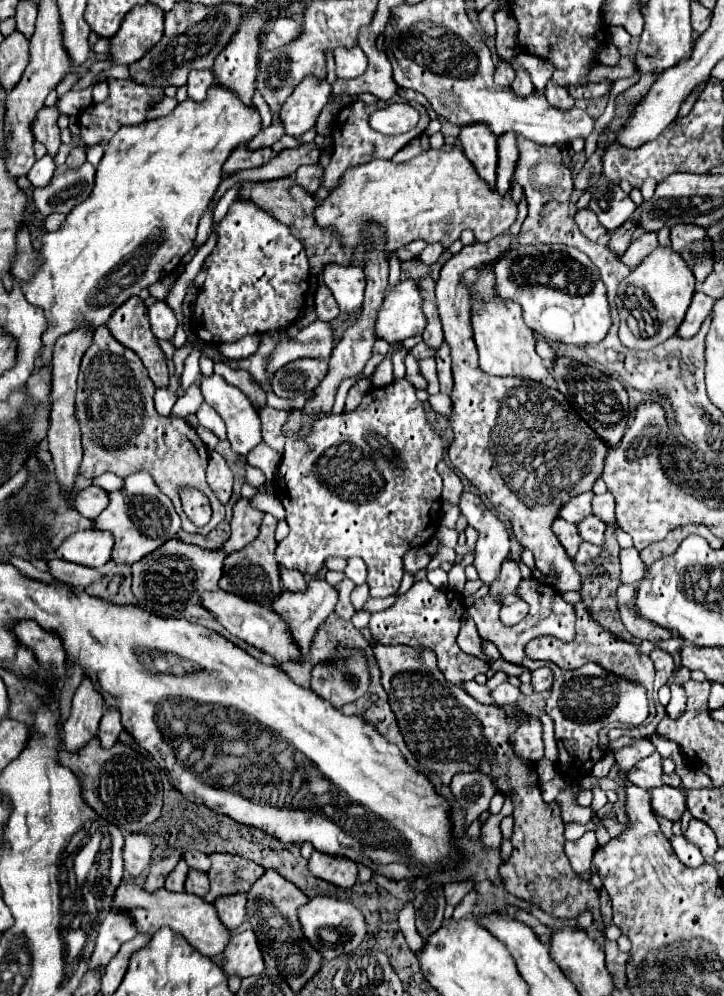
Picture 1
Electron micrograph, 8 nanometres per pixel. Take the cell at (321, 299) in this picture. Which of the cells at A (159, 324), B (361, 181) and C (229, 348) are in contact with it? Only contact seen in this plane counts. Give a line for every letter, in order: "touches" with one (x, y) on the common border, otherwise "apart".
A: apart
B: apart
C: apart

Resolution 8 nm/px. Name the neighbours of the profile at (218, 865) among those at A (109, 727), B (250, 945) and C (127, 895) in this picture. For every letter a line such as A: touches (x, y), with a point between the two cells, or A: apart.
A: apart
B: apart
C: touches (207, 901)

